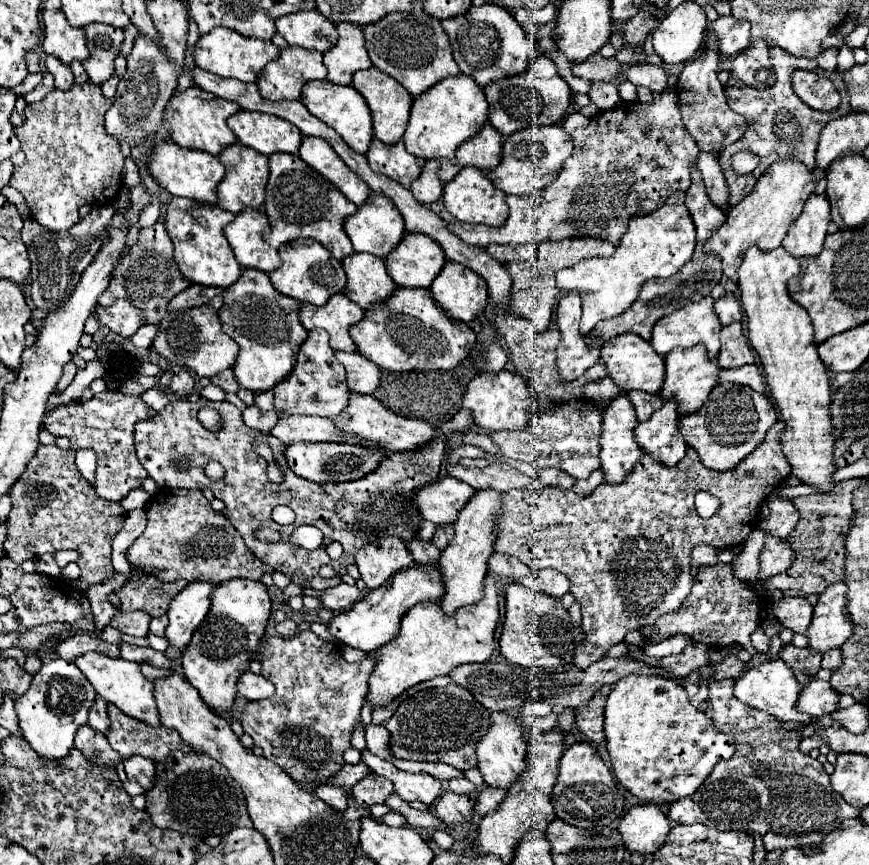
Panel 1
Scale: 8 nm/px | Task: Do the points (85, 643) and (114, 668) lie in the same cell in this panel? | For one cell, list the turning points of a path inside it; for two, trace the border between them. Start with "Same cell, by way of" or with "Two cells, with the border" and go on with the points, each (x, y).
Two cells, with the border (74, 661), (76, 658), (93, 651), (101, 652), (112, 658), (119, 657)

